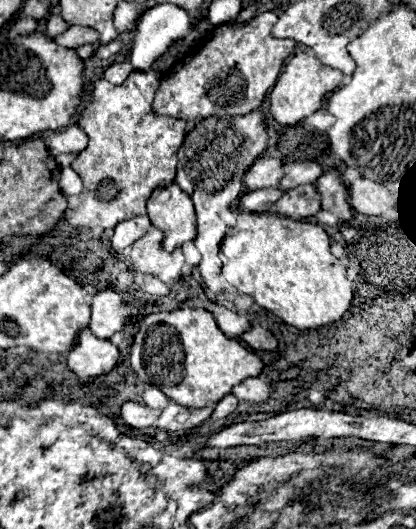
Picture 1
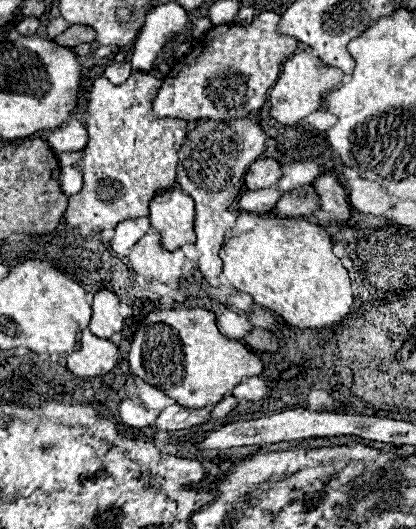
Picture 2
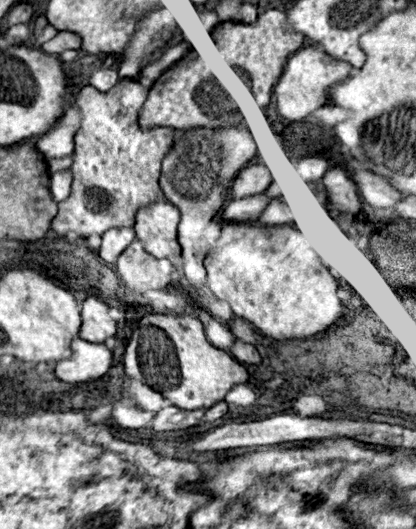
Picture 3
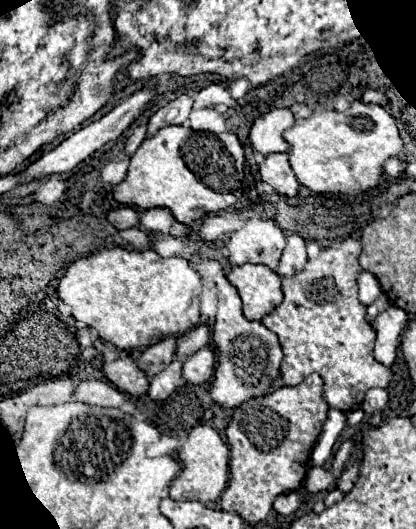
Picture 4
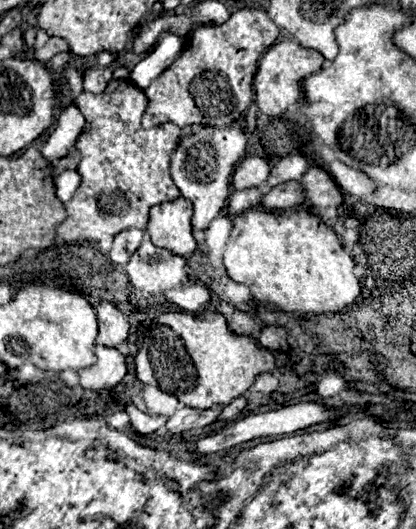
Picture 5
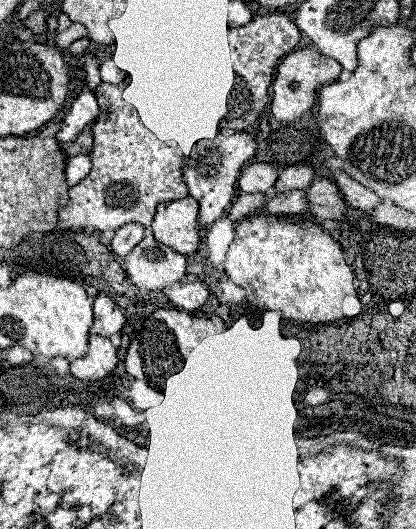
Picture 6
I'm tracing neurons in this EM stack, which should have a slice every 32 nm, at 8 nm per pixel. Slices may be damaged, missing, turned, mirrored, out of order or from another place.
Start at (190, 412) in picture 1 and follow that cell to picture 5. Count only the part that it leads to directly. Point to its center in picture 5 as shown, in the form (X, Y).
(185, 419)

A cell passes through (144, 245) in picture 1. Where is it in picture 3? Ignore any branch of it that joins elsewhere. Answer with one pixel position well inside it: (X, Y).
(139, 271)

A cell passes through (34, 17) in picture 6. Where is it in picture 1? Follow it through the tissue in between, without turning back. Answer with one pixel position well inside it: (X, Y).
(27, 26)

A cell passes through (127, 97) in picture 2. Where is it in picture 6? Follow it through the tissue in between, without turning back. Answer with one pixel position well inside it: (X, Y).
(137, 166)

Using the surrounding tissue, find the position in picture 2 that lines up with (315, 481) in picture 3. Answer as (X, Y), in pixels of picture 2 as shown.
(317, 480)

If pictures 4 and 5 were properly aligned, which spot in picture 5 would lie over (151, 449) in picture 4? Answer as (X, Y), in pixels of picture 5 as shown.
(325, 110)

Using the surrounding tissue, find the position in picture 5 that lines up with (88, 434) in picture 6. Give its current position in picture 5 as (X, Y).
(104, 444)

